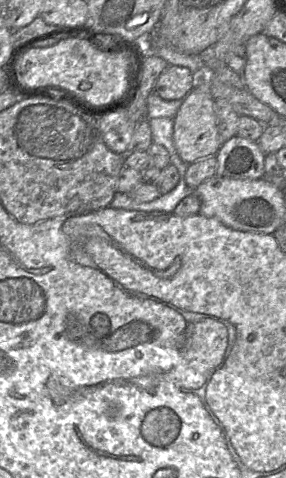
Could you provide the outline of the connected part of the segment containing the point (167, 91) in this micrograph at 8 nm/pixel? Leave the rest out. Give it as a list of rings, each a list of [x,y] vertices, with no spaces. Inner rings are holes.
[[[168,65],[154,85],[154,92],[163,100],[184,99],[196,86],[196,75],[182,66]]]

